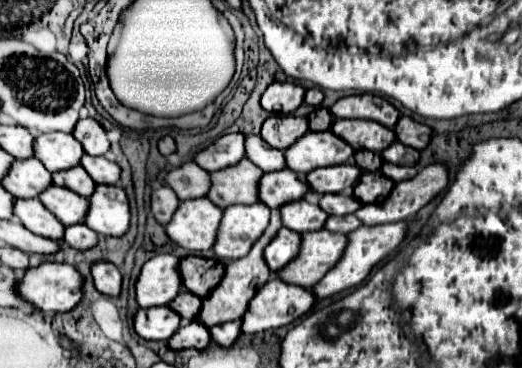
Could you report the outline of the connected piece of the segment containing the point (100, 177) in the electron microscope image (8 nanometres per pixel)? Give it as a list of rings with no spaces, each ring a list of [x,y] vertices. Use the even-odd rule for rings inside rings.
[[[85,155],[85,159],[81,159],[81,165],[85,167],[85,171],[89,171],[89,175],[93,177],[95,183],[115,185],[121,177],[121,167],[113,161],[109,161],[107,157]]]

